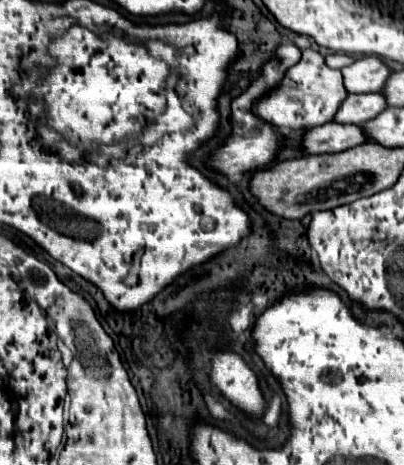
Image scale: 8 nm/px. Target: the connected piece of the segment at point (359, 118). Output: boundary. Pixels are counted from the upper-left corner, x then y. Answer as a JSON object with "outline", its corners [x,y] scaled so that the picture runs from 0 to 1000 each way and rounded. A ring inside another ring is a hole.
{"outline":[[[943,198],[923,202],[864,202],[849,228],[839,232],[829,262],[864,262],[864,267],[899,267],[913,262],[913,254],[933,254],[943,237],[953,237],[953,206]]]}

